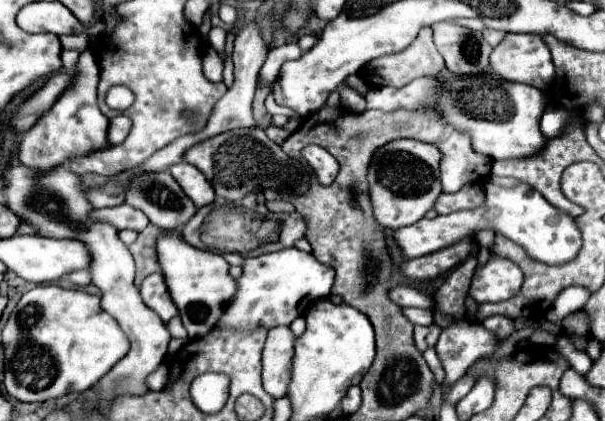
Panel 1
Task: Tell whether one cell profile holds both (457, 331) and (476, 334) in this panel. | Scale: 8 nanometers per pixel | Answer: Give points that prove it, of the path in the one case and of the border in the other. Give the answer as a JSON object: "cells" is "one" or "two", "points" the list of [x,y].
{"cells":"one","points":[[467,334]]}

